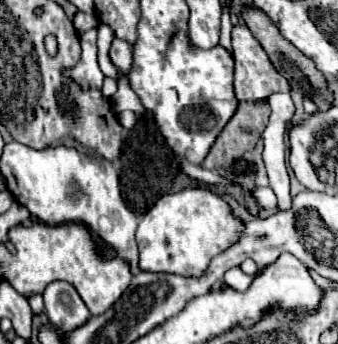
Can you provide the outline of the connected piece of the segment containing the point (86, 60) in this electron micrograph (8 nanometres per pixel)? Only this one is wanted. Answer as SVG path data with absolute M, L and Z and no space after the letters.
M90 29L86 33L80 33L82 57L72 69L62 71L64 77L74 81L84 91L102 89L102 81L104 81L104 73L100 71L98 57L96 57L96 33L98 33L98 29Z

